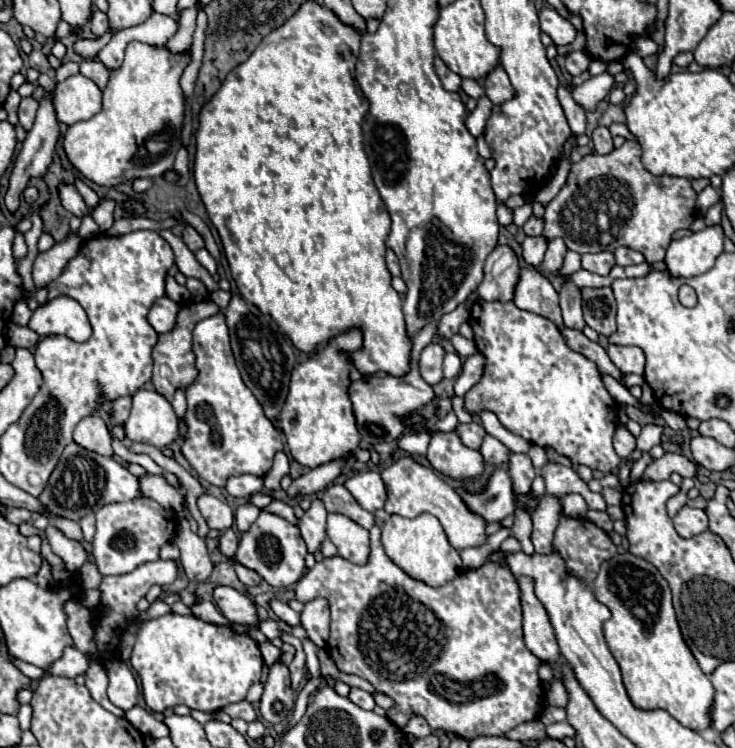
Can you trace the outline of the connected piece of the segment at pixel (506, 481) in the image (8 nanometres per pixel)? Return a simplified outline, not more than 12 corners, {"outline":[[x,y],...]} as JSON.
{"outline":[[494,468],[482,494],[456,488],[468,510],[486,524],[516,508],[512,480]]}

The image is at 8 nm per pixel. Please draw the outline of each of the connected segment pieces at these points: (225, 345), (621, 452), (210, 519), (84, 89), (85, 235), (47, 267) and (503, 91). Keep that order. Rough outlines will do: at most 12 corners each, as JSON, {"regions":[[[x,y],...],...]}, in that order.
{"regions":[[[222,312],[192,332],[182,456],[212,486],[264,476],[282,434]],[[626,426],[614,434],[614,450],[620,458],[636,450],[636,438]],[[208,494],[198,498],[204,520],[222,532],[234,524],[232,508]],[[76,74],[58,82],[52,102],[70,126],[100,112],[102,92]],[[91,216],[82,218],[78,236],[83,240],[101,232]],[[78,236],[38,254],[32,268],[36,290],[56,280],[78,252]],[[500,64],[486,76],[484,90],[492,104],[514,96]]]}

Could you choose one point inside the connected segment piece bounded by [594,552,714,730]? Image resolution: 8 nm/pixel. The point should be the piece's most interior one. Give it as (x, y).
(659, 671)

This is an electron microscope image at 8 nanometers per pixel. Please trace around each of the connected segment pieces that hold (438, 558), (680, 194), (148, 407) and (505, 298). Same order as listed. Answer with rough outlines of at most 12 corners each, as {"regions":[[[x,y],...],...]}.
{"regions":[[[392,514],[382,544],[428,586],[464,568],[438,518]],[[640,144],[572,164],[542,236],[664,262],[694,222],[688,178],[652,176]],[[138,390],[124,430],[132,442],[164,448],[178,416],[162,394]],[[496,246],[486,260],[478,298],[510,302],[516,254]]]}

